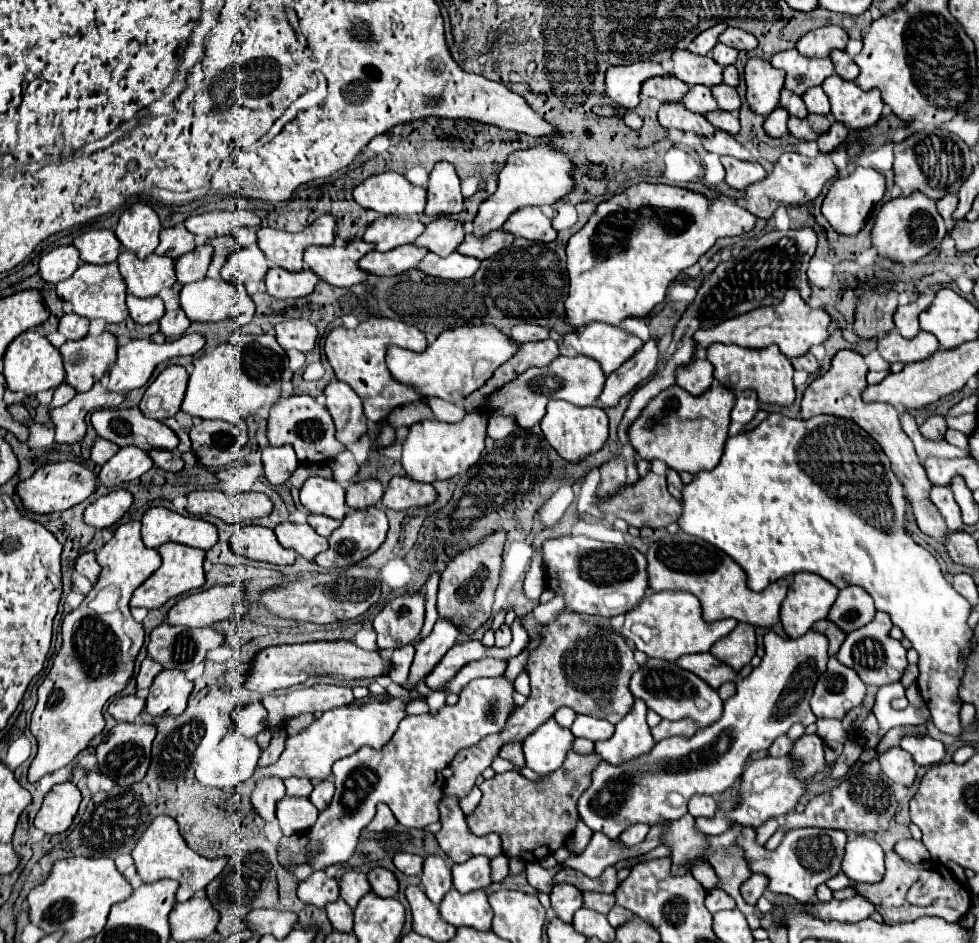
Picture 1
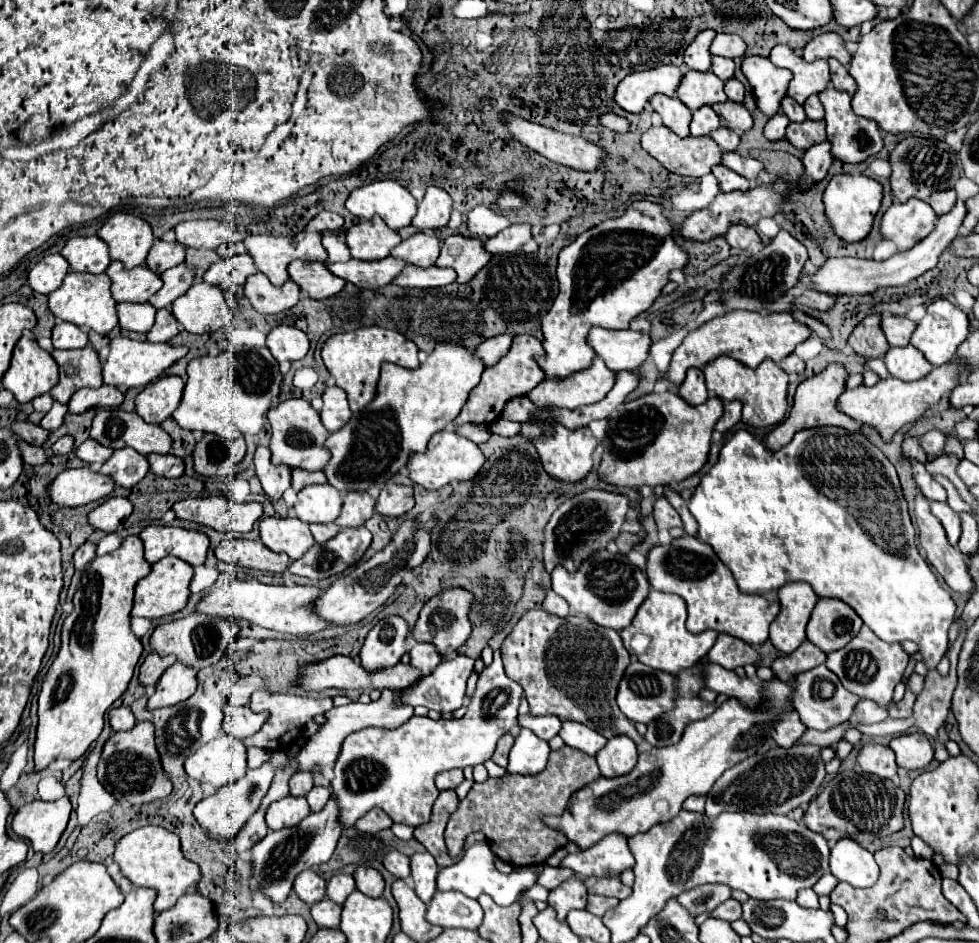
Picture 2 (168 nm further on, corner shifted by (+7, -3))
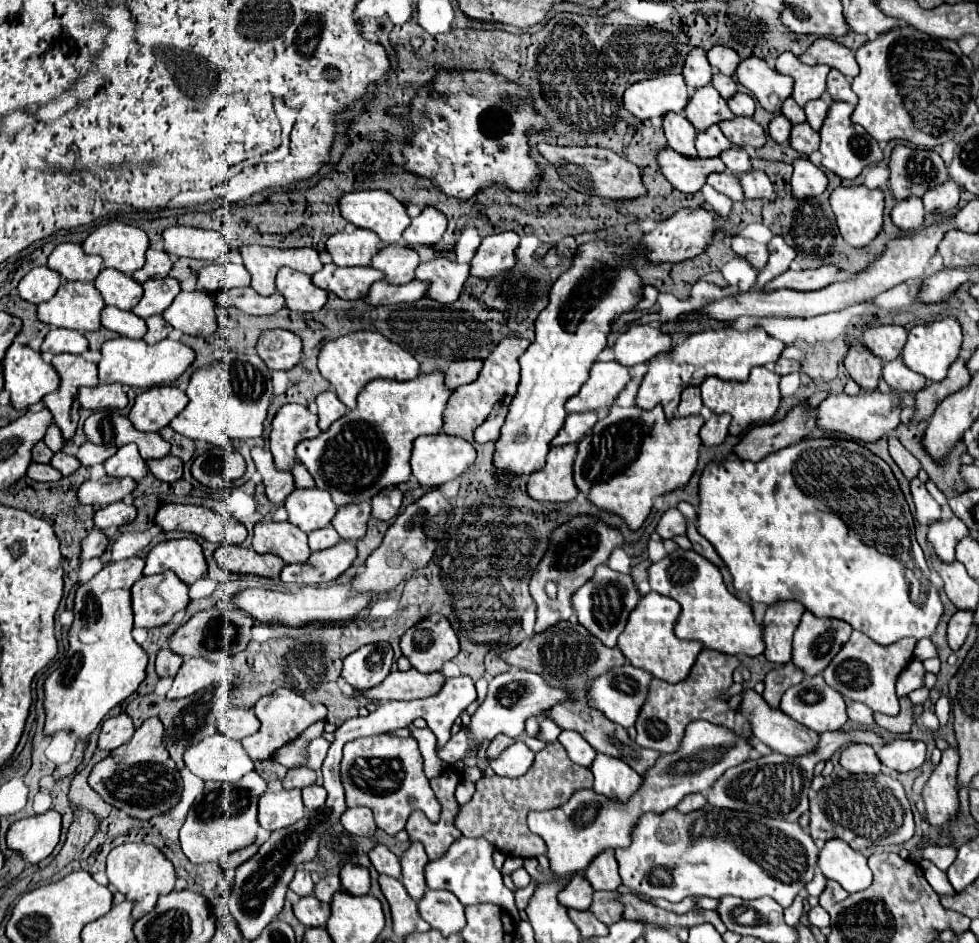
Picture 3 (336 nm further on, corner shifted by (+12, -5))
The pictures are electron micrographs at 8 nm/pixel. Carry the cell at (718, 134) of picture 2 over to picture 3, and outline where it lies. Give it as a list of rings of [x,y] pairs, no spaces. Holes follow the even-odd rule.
[[[731,147],[729,153],[721,153],[721,161],[725,163],[725,167],[729,171],[733,171],[735,175],[743,175],[747,171],[751,171],[751,159],[747,155],[745,149],[739,147]]]

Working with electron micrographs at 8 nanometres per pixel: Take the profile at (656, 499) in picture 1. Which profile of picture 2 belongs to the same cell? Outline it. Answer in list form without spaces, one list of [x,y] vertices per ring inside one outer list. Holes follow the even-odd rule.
[[[658,497],[654,501],[654,521],[658,525],[658,529],[672,529],[672,527],[682,527],[682,519],[680,515],[674,511],[674,507],[664,499],[664,497]]]

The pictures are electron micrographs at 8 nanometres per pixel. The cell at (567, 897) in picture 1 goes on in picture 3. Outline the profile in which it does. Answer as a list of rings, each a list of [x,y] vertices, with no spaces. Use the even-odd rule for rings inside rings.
[[[573,875],[569,885],[559,893],[559,903],[573,909],[589,909],[593,901],[593,887],[583,875]]]

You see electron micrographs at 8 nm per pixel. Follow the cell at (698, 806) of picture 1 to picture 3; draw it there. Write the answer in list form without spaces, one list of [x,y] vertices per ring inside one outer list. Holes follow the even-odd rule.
[[[691,793],[691,795],[687,795],[687,797],[677,805],[677,811],[681,811],[681,813],[691,813],[691,811],[701,809],[705,803],[707,803],[705,795],[701,795],[701,793]]]

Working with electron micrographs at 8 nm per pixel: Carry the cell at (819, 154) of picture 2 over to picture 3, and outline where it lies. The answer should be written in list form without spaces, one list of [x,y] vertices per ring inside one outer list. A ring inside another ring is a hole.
[[[801,157],[797,161],[793,161],[793,179],[791,179],[791,187],[795,197],[811,197],[811,195],[819,195],[827,189],[827,177],[825,173],[815,167],[807,157]]]

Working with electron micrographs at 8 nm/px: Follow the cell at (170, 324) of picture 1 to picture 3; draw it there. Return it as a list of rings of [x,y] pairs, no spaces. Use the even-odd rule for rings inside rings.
[[[153,315],[147,319],[147,333],[143,339],[147,343],[157,343],[157,341],[165,339],[171,331],[173,331],[173,327],[161,315]]]

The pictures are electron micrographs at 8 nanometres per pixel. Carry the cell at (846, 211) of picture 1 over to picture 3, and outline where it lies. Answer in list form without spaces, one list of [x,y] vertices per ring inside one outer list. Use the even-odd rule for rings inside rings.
[[[839,187],[831,193],[831,207],[843,239],[853,247],[869,245],[883,227],[883,191],[859,187]]]

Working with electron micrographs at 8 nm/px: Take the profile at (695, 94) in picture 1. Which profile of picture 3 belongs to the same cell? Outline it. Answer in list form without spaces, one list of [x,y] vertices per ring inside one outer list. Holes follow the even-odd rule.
[[[717,125],[707,129],[707,133],[697,135],[697,151],[699,151],[701,159],[719,157],[719,153],[723,153],[727,149],[731,149],[731,141],[727,141],[727,137],[723,137],[723,133]]]

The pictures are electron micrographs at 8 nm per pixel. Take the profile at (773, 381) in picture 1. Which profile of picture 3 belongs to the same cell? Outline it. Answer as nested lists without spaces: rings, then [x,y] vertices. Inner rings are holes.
[[[755,367],[745,383],[723,381],[723,379],[717,379],[717,377],[707,377],[701,383],[701,397],[703,397],[703,405],[707,409],[711,409],[711,413],[715,413],[715,415],[729,413],[731,415],[729,433],[731,435],[741,435],[753,425],[771,421],[773,415],[777,413],[777,407],[779,407],[779,401],[781,401],[779,375],[775,371],[769,371],[767,367]]]

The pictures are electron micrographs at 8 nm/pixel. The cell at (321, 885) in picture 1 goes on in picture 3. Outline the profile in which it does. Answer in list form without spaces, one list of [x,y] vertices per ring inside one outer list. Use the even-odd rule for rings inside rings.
[[[297,869],[295,871],[295,875],[293,875],[293,879],[291,879],[291,883],[289,883],[289,889],[293,891],[293,893],[297,893],[299,897],[303,897],[303,895],[311,895],[313,893],[313,879],[311,879],[311,875],[305,871],[305,869]]]

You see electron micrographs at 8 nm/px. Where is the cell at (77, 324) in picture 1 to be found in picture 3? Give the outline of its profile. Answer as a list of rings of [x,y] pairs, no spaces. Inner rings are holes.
[[[53,327],[43,345],[41,351],[51,351],[51,353],[73,353],[73,355],[81,355],[83,351],[87,351],[87,339],[79,333],[79,331],[67,331],[67,329],[57,329]]]

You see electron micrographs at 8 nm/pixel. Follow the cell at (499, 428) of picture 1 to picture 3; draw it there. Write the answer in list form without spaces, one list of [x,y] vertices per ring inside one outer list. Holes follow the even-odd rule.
[[[573,413],[567,415],[563,429],[559,431],[557,439],[551,441],[553,447],[561,447],[561,445],[569,445],[569,443],[577,443],[581,441],[581,437],[595,425],[597,415],[595,413]]]

